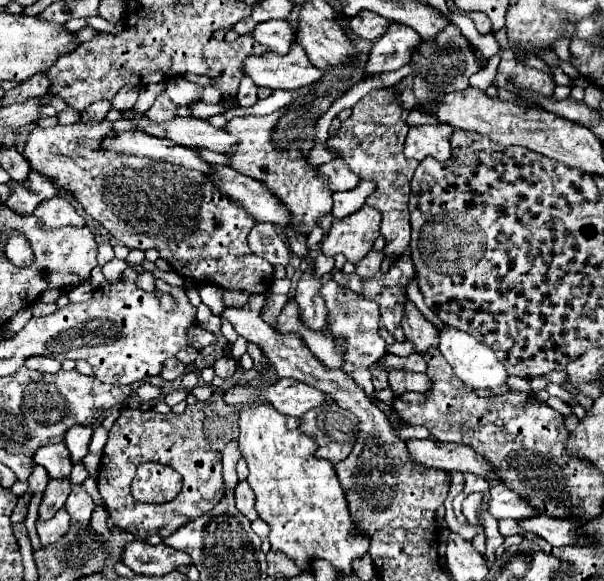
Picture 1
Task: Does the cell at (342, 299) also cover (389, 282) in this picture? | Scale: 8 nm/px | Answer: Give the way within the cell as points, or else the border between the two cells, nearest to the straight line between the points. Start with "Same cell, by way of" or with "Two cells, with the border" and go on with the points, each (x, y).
Two cells, with the border (333, 279), (342, 288), (352, 290), (352, 292), (356, 292), (356, 294), (363, 296), (365, 299), (377, 302), (379, 304), (380, 309), (381, 324)

